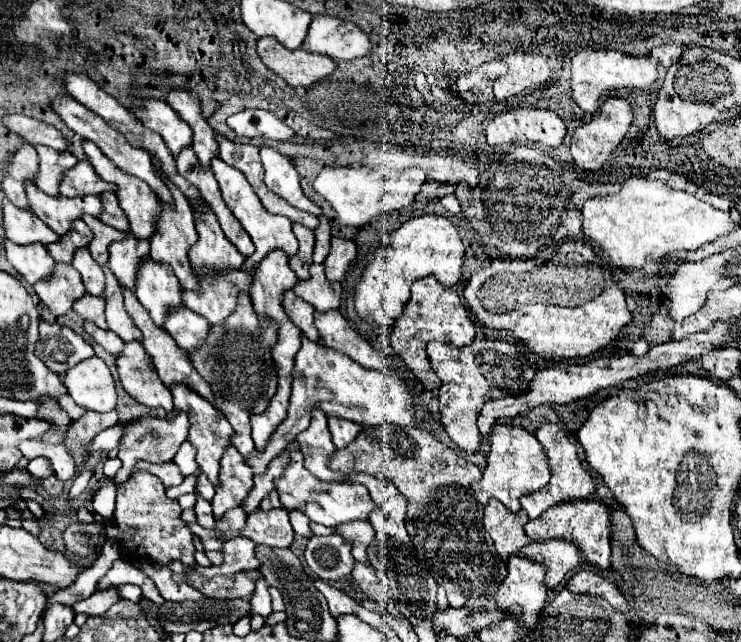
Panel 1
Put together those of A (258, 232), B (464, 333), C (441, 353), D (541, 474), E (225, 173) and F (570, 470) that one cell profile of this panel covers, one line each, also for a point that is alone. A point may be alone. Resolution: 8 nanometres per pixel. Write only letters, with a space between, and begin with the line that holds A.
A E
B
C
D
F

